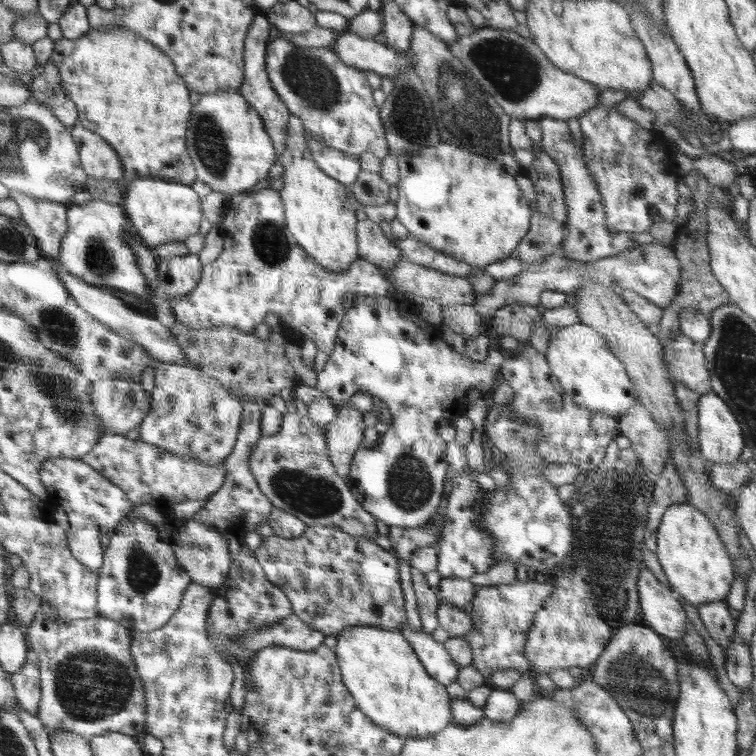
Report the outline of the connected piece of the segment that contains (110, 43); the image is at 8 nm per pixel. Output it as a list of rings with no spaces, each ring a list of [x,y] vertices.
[[[126,27],[92,29],[80,39],[62,37],[53,41],[51,61],[58,68],[66,96],[75,102],[78,124],[100,135],[121,158],[124,176],[121,180],[124,190],[132,180],[138,178],[160,178],[192,186],[197,175],[186,148],[186,133],[192,102],[190,91],[184,79],[175,71],[174,63],[160,48],[148,42]]]

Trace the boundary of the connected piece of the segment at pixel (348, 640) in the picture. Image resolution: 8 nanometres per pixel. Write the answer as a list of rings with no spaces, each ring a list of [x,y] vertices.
[[[356,625],[346,627],[332,650],[337,656],[341,680],[354,698],[357,708],[368,719],[403,740],[428,737],[451,723],[451,698],[445,686],[431,678],[414,650],[397,630]]]

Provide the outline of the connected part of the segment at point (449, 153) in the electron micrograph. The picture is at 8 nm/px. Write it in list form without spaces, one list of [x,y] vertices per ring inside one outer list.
[[[440,142],[434,147],[426,147],[419,149],[418,152],[411,152],[408,156],[397,156],[397,164],[399,167],[399,182],[397,185],[398,202],[395,204],[395,219],[398,220],[406,230],[408,230],[409,236],[416,238],[416,241],[424,242],[429,247],[435,248],[448,256],[452,256],[456,258],[456,260],[470,264],[472,267],[484,268],[486,265],[506,259],[513,255],[518,243],[520,243],[528,233],[533,212],[529,206],[529,202],[519,190],[516,178],[508,174],[501,160],[491,160],[491,158],[471,152],[467,148],[458,147],[455,144]]]

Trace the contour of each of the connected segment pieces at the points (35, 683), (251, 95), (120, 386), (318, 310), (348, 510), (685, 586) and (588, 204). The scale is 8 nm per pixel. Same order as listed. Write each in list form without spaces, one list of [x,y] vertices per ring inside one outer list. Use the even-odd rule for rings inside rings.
[[[30,650],[27,655],[26,665],[19,672],[11,676],[15,686],[15,696],[20,706],[31,716],[37,717],[41,700],[41,679],[39,676],[39,661],[37,655]]]
[[[263,13],[256,14],[252,24],[248,27],[243,48],[243,81],[239,90],[240,95],[250,103],[250,106],[256,110],[262,121],[264,121],[264,129],[266,129],[268,136],[272,139],[272,145],[274,145],[277,160],[279,160],[282,155],[282,149],[284,149],[286,135],[288,135],[287,128],[291,113],[286,108],[280,95],[273,88],[271,74],[266,69],[267,44],[270,42],[271,27]]]
[[[112,375],[112,379],[96,380],[92,384],[92,405],[98,421],[102,423],[105,433],[127,433],[137,427],[142,419],[150,412],[154,393],[142,389],[141,383],[134,383],[122,375]]]
[[[263,190],[255,193],[244,192],[232,195],[229,200],[224,203],[224,218],[222,219],[219,227],[221,236],[225,238],[221,254],[218,255],[216,260],[213,260],[210,264],[202,266],[201,277],[198,279],[196,287],[191,292],[188,292],[185,296],[180,296],[179,298],[167,299],[170,303],[170,308],[172,308],[172,312],[176,316],[177,322],[184,324],[184,326],[190,326],[190,328],[196,328],[196,330],[212,327],[232,327],[244,332],[253,332],[256,326],[263,322],[264,318],[266,318],[268,314],[276,314],[276,316],[282,320],[281,327],[283,328],[283,331],[288,329],[296,330],[296,332],[300,332],[300,336],[302,336],[302,338],[306,338],[306,340],[314,342],[314,346],[316,346],[320,352],[330,354],[330,352],[336,348],[338,329],[340,328],[340,324],[346,314],[346,310],[344,310],[344,297],[347,296],[351,299],[355,299],[355,296],[362,294],[363,296],[384,298],[394,295],[394,290],[391,288],[391,284],[386,278],[384,278],[382,272],[378,270],[378,267],[364,259],[358,258],[354,263],[350,263],[350,265],[348,265],[348,269],[338,272],[328,271],[324,269],[322,265],[316,263],[316,259],[312,258],[304,248],[296,243],[292,234],[287,230],[285,212],[278,191]]]
[[[286,413],[280,431],[272,436],[262,436],[248,458],[250,473],[254,475],[258,488],[276,507],[300,519],[306,526],[322,525],[338,527],[342,531],[356,537],[372,540],[374,533],[378,535],[378,521],[354,499],[342,476],[338,476],[330,460],[326,445],[325,430],[318,426],[308,415]]]
[[[690,503],[672,505],[664,511],[657,530],[656,556],[670,588],[690,604],[724,601],[735,581],[734,565],[720,542],[718,531],[704,513]]]
[[[542,117],[538,121],[542,131],[540,144],[543,146],[545,154],[552,157],[554,163],[560,168],[564,199],[567,205],[566,227],[570,232],[568,232],[568,240],[559,245],[558,253],[572,260],[590,262],[612,257],[626,249],[638,246],[630,238],[630,234],[611,231],[607,228],[597,185],[586,167],[581,144],[572,140],[567,121],[552,117]]]

